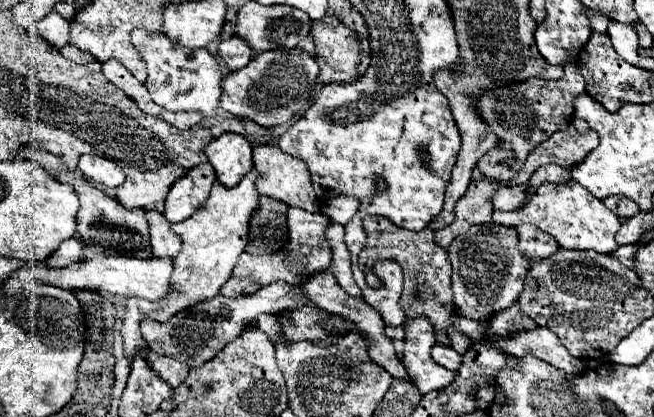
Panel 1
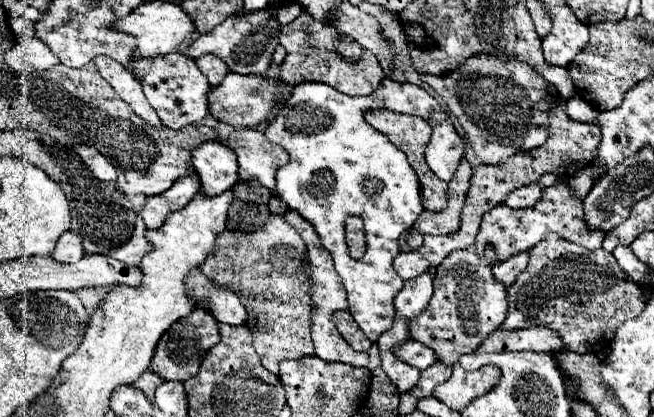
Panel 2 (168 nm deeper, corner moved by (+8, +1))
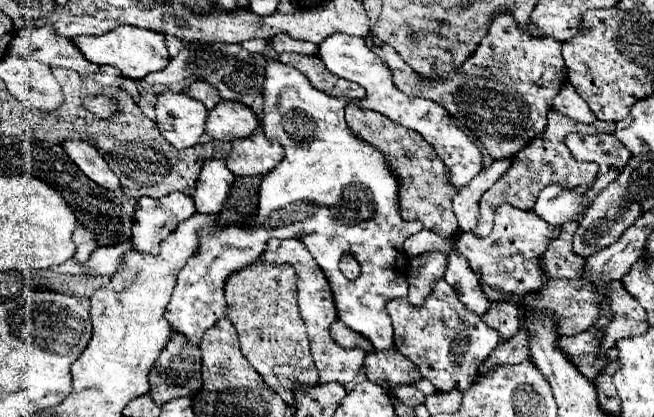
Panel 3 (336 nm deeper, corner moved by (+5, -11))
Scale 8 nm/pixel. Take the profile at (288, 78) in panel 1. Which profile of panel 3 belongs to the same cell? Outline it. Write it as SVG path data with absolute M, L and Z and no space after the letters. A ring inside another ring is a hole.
M219 102L207 116L207 124L205 124L205 132L215 138L215 140L235 140L235 138L245 138L245 136L251 136L255 134L259 128L257 120L255 120L255 114L251 108L243 108L241 104L223 104Z

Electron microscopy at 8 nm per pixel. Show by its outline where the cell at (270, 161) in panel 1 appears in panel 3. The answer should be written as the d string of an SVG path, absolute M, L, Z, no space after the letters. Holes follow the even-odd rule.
M261 130L253 136L233 140L231 144L233 150L227 158L227 166L235 176L263 176L283 160L283 148L267 140Z

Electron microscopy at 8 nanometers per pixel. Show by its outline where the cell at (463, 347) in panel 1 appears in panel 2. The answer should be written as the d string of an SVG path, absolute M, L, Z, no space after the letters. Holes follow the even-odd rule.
M492 244L486 246L484 254L478 254L474 248L450 252L450 256L446 256L438 266L430 304L410 324L410 338L430 346L438 360L448 366L456 364L462 354L474 352L476 346L484 342L488 332L504 322L508 312L508 288L504 288L504 284L494 278L494 262L496 252Z

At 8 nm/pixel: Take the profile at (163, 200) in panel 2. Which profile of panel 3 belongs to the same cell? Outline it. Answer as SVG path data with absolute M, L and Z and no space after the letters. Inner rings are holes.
M171 192L165 198L139 198L133 214L131 242L135 252L159 254L159 244L177 228L181 220L195 214L191 196Z

